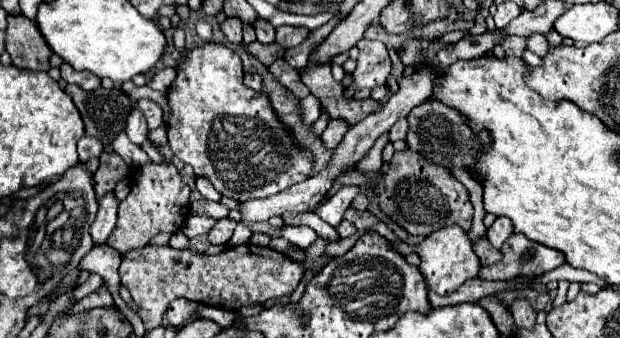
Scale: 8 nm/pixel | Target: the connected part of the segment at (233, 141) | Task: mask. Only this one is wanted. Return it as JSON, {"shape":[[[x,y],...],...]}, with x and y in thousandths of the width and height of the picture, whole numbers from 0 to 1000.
{"shape":[[[329,127],[323,139],[306,145],[297,163],[297,180],[284,192],[284,234],[271,263],[271,417],[277,453],[303,482],[313,500],[313,518],[335,524],[345,559],[371,589],[400,595],[416,583],[435,583],[474,541],[497,530],[503,500],[503,459],[477,435],[468,393],[445,352],[445,334],[435,317],[429,275],[413,275],[390,246],[390,175],[368,139],[355,127]]]}

